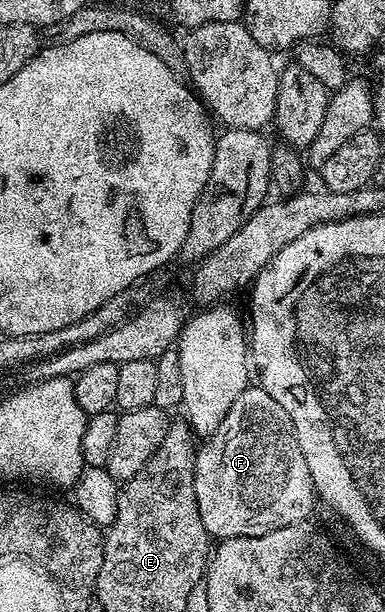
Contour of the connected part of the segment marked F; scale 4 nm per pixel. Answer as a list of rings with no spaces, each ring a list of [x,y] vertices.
[[[250,386],[243,394],[239,394],[227,418],[219,422],[219,430],[215,430],[215,434],[198,447],[193,477],[199,518],[203,518],[203,526],[210,537],[218,541],[271,534],[271,530],[283,530],[283,526],[291,526],[314,515],[315,493],[311,470],[307,470],[295,426],[287,410],[283,410],[283,406],[279,406],[279,402],[275,402],[275,398],[271,398],[271,394],[267,394],[260,386]]]

